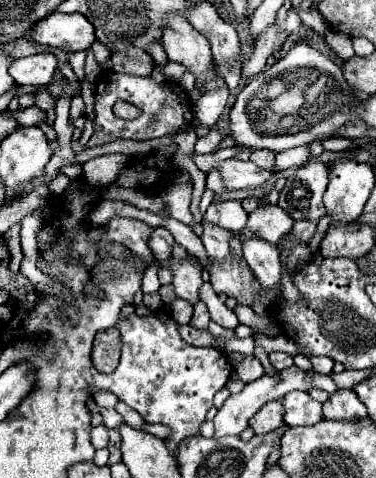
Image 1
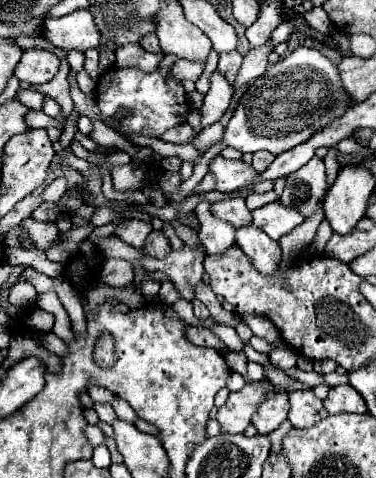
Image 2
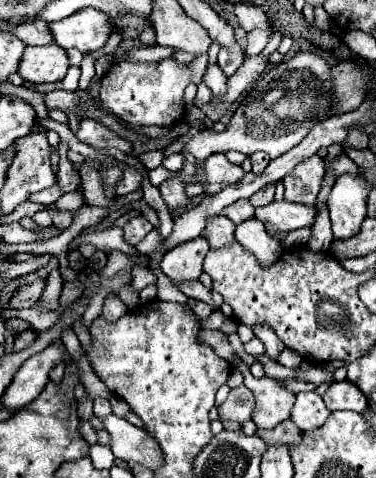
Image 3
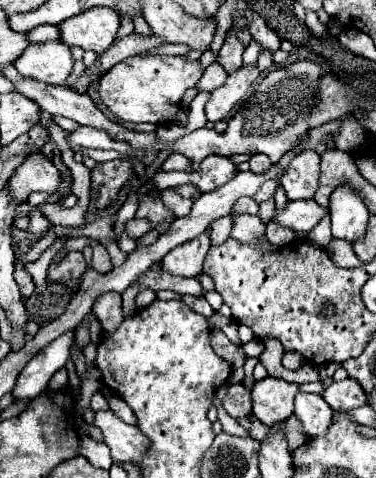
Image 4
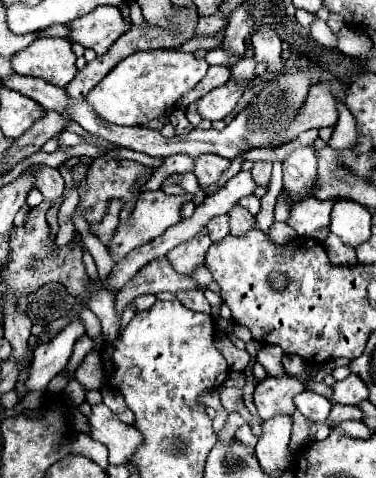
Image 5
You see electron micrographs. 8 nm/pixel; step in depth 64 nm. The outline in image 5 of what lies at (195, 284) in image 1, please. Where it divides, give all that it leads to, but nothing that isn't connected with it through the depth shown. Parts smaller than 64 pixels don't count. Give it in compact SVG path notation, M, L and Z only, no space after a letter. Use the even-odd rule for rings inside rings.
M206 228L196 234L192 240L186 240L182 244L178 244L174 250L168 252L166 260L172 264L172 268L178 272L178 274L184 274L184 276L190 276L198 266L204 264L204 256L208 252L208 246L210 246L210 238L208 238L208 232Z

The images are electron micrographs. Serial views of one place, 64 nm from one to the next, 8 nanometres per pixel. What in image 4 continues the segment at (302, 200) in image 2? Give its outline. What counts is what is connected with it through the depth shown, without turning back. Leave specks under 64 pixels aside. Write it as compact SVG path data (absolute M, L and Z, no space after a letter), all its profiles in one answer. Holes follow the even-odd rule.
M302 152L292 160L288 172L280 178L288 200L310 200L318 190L320 178L320 156L312 152Z

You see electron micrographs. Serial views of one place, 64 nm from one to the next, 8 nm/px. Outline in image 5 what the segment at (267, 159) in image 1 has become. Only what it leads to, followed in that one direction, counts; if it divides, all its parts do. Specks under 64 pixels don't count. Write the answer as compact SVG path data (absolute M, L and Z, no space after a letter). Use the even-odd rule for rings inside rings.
M254 162L252 166L252 176L256 180L258 186L268 186L270 182L270 170L272 170L272 164L270 162Z

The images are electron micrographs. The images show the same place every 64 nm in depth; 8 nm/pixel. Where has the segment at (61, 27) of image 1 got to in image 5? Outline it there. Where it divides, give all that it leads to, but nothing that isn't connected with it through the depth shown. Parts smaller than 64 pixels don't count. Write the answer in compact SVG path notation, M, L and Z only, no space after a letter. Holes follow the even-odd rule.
M100 6L82 18L68 22L68 28L70 42L78 42L84 48L92 48L96 54L104 54L116 38L128 30L128 24L118 8Z

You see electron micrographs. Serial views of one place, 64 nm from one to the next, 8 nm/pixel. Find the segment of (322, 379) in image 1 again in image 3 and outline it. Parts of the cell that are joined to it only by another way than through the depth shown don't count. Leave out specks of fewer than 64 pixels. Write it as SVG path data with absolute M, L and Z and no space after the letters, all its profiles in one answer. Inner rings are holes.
M262 354L262 356L254 356L262 366L264 366L264 370L266 370L266 376L270 376L270 378L276 378L276 380L280 380L280 378L296 378L298 376L298 370L288 370L288 368L284 368L284 366L280 366L280 364L276 364L274 360L270 360L266 354Z

